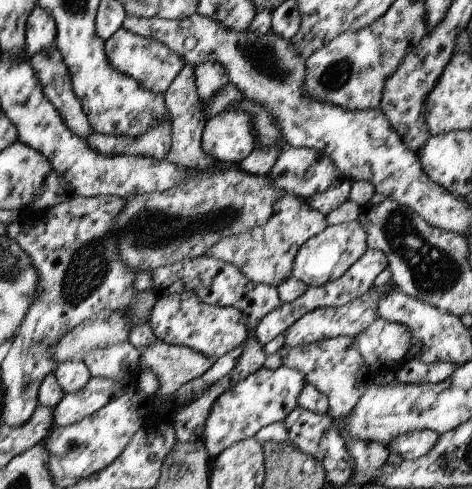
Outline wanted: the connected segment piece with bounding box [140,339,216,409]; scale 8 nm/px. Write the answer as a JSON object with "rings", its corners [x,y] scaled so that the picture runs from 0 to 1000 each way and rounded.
{"rings":[[[339,693],[326,695],[314,710],[305,710],[299,716],[299,748],[318,753],[331,769],[335,769],[335,781],[339,789],[335,802],[326,810],[311,816],[311,824],[324,822],[324,834],[345,836],[347,822],[360,818],[360,810],[373,810],[375,802],[383,798],[390,785],[398,785],[403,777],[415,777],[424,769],[434,767],[445,757],[445,751],[453,740],[456,732],[436,728],[434,722],[415,720],[409,712],[352,703],[350,697]]]}

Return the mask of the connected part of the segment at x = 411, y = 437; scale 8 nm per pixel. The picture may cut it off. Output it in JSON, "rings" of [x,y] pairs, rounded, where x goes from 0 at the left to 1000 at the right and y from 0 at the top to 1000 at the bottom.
{"rings":[[[894,879],[850,888],[820,908],[824,924],[847,928],[856,939],[903,933],[928,904],[932,888],[915,879]]]}

